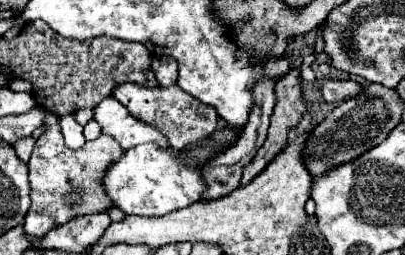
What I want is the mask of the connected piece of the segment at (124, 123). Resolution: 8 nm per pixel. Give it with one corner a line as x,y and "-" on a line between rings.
116,97
102,99
94,109
94,121
102,127
102,133
116,139
124,151
142,143
158,143
162,149
168,147
168,141
160,131
134,119

